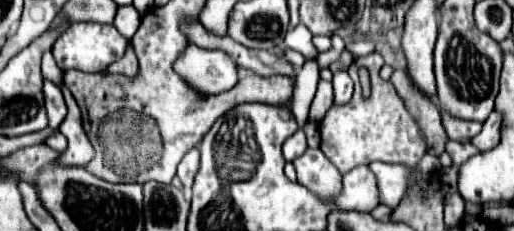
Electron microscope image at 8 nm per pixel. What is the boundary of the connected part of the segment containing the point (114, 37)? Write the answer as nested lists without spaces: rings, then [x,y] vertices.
[[[74,23],[62,37],[58,37],[58,41],[52,47],[52,53],[60,69],[80,69],[80,71],[96,73],[96,71],[106,71],[110,63],[118,61],[124,55],[126,43],[128,41],[116,31],[114,25]]]

